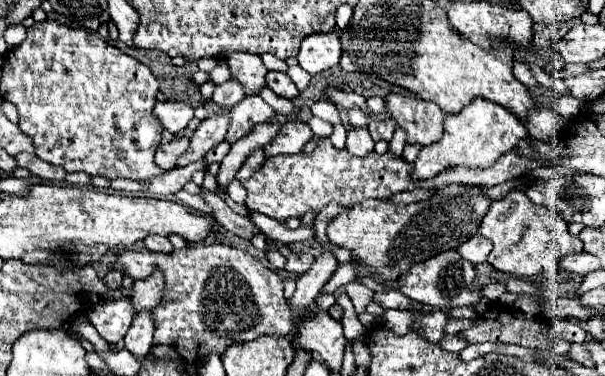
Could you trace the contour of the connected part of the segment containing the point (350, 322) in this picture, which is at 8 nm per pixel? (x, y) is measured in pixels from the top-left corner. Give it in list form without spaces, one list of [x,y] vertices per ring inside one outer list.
[[[342,291],[342,293],[338,293],[336,303],[340,303],[340,305],[342,305],[342,311],[344,311],[342,327],[343,332],[346,333],[346,339],[348,339],[348,341],[358,339],[358,337],[362,335],[362,331],[364,331],[364,325],[358,321],[358,315],[354,313],[354,307],[352,307],[350,297]]]

